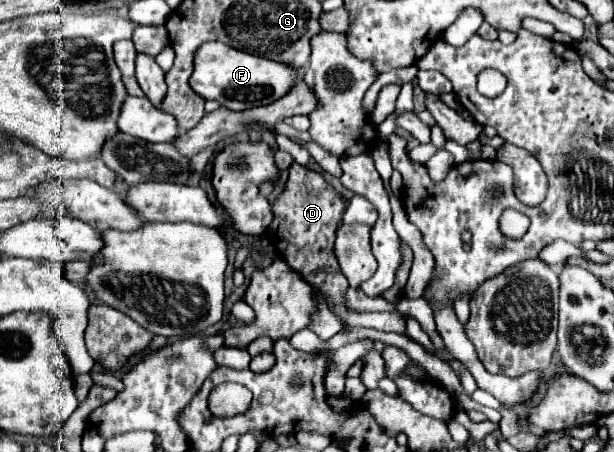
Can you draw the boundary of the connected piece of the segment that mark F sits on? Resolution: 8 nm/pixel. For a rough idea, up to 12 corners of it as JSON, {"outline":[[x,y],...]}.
{"outline":[[218,41],[194,55],[190,87],[232,111],[270,105],[298,79]]}

